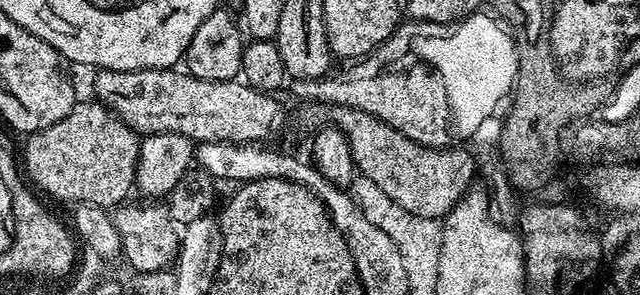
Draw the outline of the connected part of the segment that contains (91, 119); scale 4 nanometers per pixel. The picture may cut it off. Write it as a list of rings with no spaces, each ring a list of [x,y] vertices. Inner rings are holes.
[[[75,102],[73,109],[63,119],[56,121],[56,125],[48,125],[48,129],[31,131],[25,136],[26,163],[24,159],[24,171],[29,182],[43,196],[51,195],[54,199],[63,199],[64,202],[70,203],[69,205],[91,203],[97,207],[114,209],[127,202],[135,190],[134,178],[138,168],[140,136],[131,127],[124,125],[124,121],[120,121],[120,117],[113,115],[103,103],[89,102]]]

